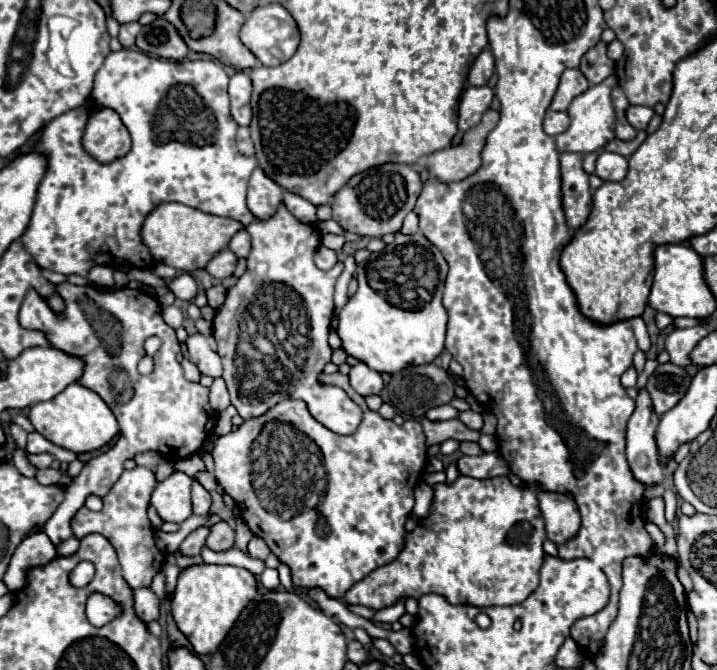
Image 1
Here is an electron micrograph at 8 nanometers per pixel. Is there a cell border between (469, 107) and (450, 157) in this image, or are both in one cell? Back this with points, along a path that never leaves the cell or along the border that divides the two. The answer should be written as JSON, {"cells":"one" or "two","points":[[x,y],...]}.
{"cells":"two","points":[[451,146],[458,146],[464,133],[478,125],[484,113],[491,108]]}

